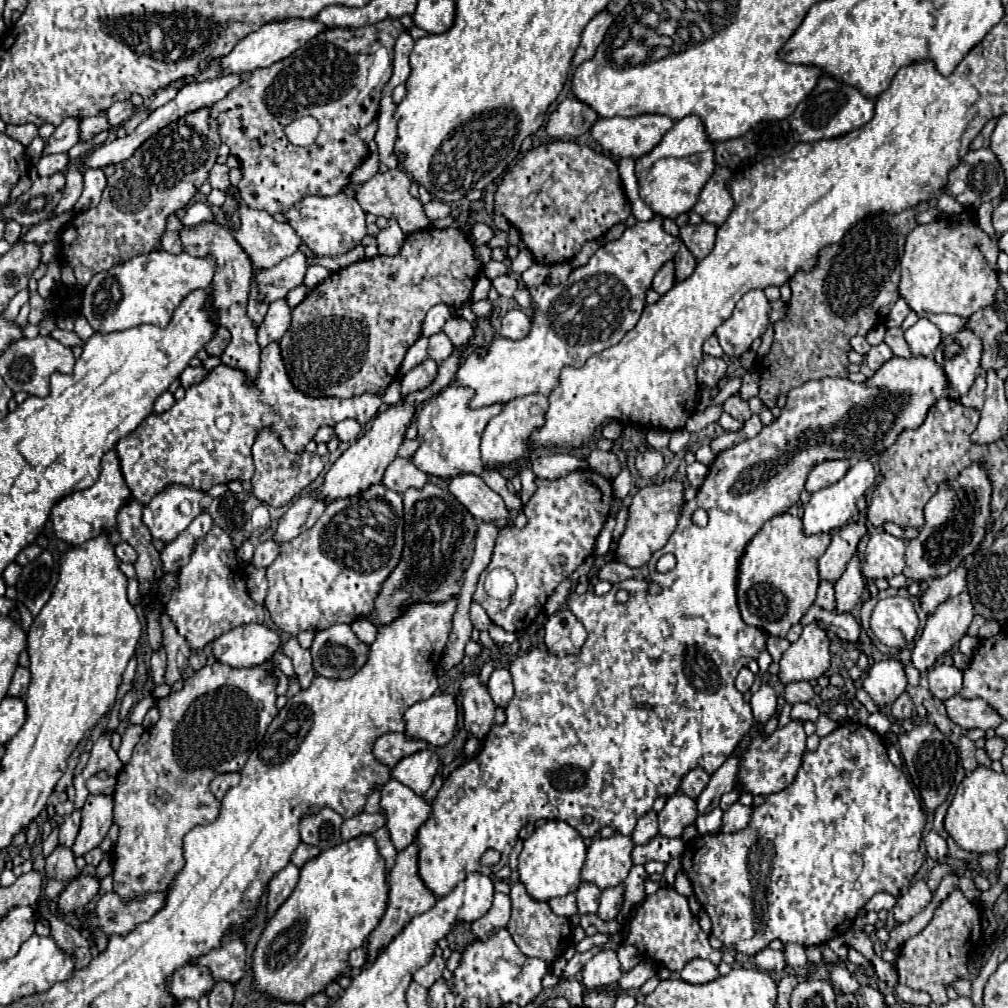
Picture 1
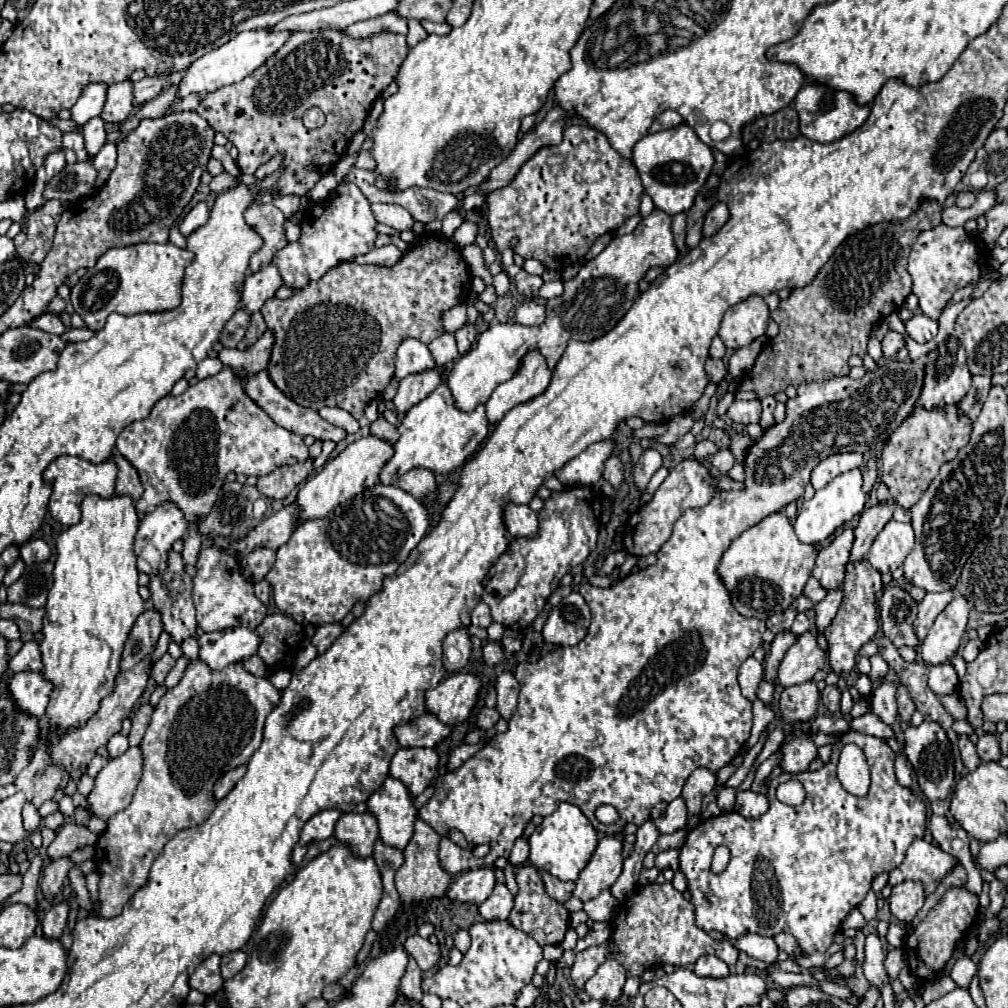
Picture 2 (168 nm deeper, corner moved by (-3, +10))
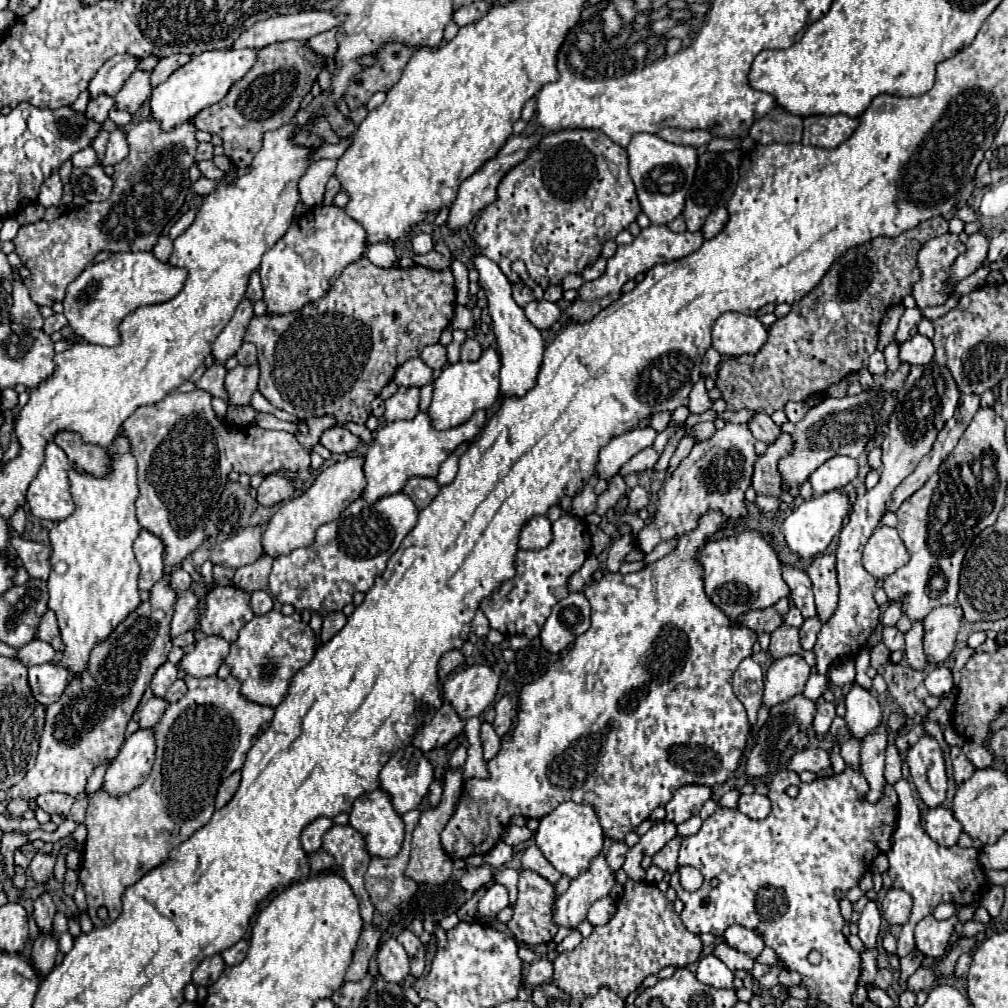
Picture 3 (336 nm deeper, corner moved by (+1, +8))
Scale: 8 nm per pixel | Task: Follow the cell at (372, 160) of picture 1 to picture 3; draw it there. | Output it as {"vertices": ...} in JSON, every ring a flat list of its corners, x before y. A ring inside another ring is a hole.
{"vertices":[[319,206,303,214,299,220,295,218,289,232,265,252,259,268,267,314,279,316,297,312,305,304,319,300,329,292,343,268,353,260,359,260,365,252,365,230,355,220,349,220,343,210]]}

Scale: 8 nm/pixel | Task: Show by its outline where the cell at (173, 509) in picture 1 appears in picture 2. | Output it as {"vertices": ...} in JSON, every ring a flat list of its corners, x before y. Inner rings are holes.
{"vertices":[[165,502,157,506,153,512,145,514,135,534,137,568,145,574,157,572,163,556,167,566,167,552,171,550,171,544,179,540,187,528,189,522,185,514,173,502]]}

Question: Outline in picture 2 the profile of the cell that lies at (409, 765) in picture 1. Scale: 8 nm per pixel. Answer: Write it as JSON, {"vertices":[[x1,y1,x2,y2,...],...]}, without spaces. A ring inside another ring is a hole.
{"vertices":[[399,748,391,760,389,774,401,780,411,796,421,794,437,776,439,756,433,748]]}

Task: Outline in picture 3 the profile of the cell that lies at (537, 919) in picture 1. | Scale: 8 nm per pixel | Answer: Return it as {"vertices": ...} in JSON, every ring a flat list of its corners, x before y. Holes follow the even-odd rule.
{"vertices":[[533,870,519,872,519,898,509,920,509,930,527,944,551,942,557,926,551,920,555,884]]}

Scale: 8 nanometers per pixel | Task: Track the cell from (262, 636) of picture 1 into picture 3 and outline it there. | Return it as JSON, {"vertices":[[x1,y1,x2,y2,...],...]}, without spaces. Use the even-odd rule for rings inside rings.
{"vertices":[[205,636,195,644,193,652,187,652,183,656,183,660,179,662,179,670,195,678,213,676,223,664,227,652,229,652,227,640,221,640,217,636]]}

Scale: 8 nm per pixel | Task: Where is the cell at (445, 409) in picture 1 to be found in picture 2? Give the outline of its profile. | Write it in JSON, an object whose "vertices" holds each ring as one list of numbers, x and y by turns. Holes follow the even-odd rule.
{"vertices":[[443,382,441,386,437,386,433,394,415,404,405,414,403,424,399,426,399,440,393,444,395,456,381,470,381,482,395,484,397,476,417,466,447,476,457,468,461,468,479,450,481,442,487,440,487,434,489,434,489,422,485,418,485,406,479,404,471,412,459,410,455,406,449,386]]}

